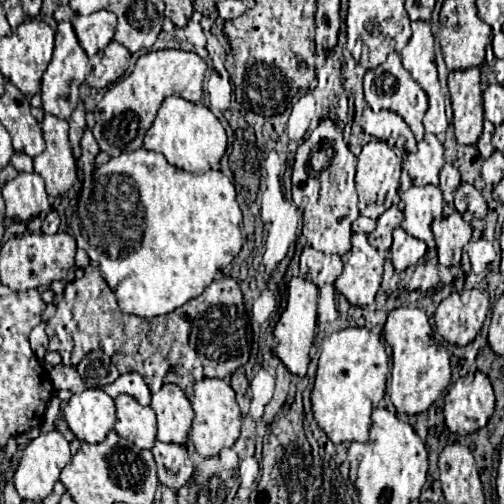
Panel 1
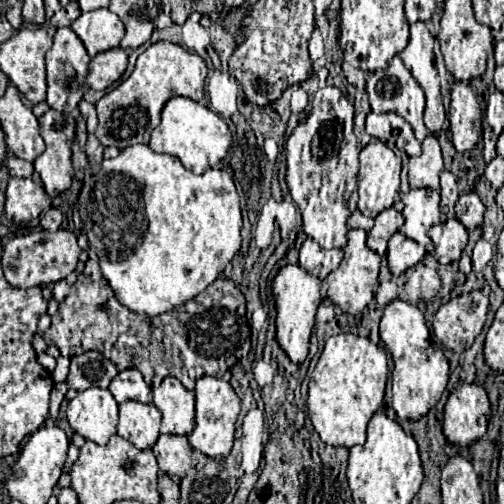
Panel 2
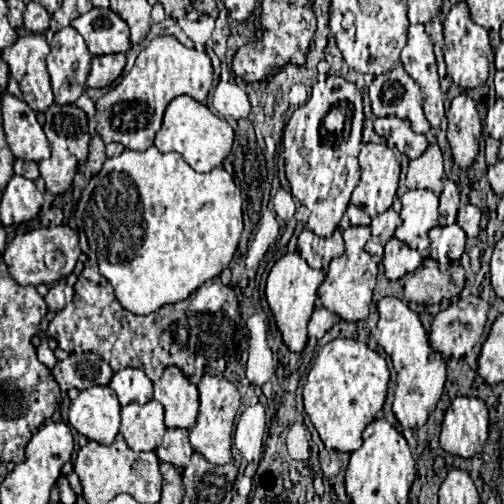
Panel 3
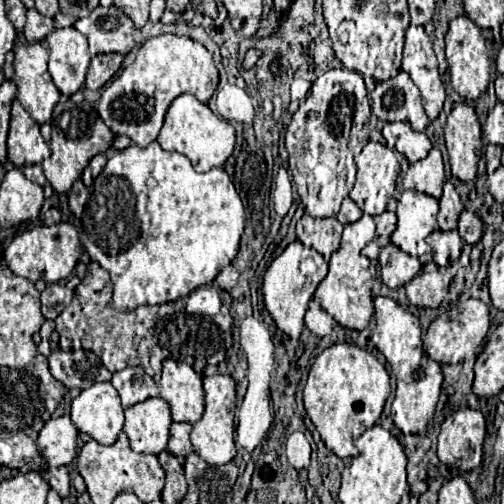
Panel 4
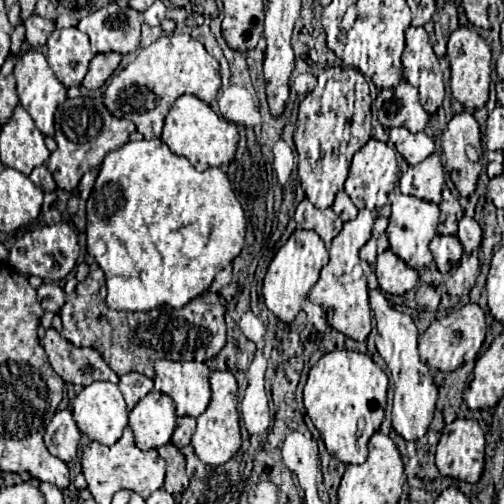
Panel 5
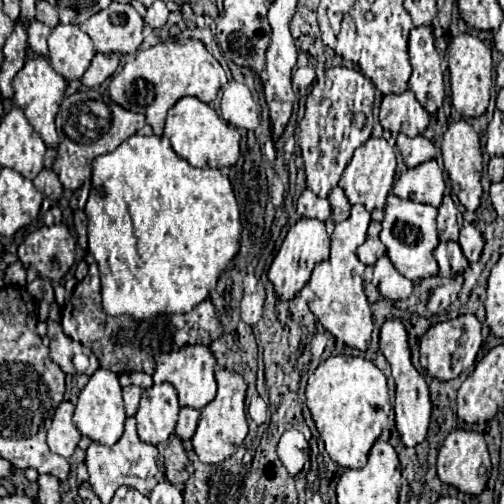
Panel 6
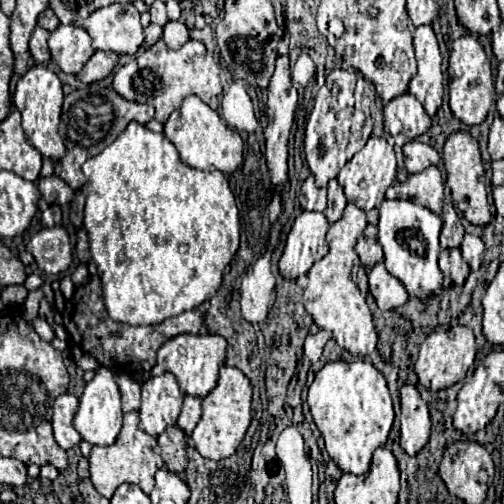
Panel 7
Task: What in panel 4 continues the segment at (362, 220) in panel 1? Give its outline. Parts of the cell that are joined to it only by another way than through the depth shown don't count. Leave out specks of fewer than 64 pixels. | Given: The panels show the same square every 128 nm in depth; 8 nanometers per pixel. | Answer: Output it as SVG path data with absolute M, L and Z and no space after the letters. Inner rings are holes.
M346 198L344 202L342 202L342 208L340 208L340 212L338 212L338 220L340 220L340 224L352 224L352 222L356 222L356 220L360 220L360 216L364 216L364 212L350 200L350 198Z

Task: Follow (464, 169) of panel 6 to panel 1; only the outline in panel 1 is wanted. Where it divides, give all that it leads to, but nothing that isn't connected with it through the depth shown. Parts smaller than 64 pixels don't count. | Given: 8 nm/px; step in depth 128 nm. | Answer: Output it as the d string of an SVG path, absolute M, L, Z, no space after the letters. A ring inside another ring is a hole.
M480 68L452 70L448 74L448 88L454 110L454 130L460 144L476 144L482 134L482 88Z

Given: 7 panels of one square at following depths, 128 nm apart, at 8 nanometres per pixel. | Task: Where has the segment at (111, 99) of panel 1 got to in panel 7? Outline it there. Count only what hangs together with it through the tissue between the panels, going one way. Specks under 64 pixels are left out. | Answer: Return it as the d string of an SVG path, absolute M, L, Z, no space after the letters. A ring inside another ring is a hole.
M158 40L144 54L140 54L132 62L128 62L116 70L112 88L126 100L132 100L138 104L152 104L156 110L154 120L164 124L168 120L170 112L180 108L180 104L186 96L196 94L202 102L210 104L212 98L216 98L222 92L220 66L206 52L206 46L198 40L188 40L178 50L172 50L166 46L164 40Z

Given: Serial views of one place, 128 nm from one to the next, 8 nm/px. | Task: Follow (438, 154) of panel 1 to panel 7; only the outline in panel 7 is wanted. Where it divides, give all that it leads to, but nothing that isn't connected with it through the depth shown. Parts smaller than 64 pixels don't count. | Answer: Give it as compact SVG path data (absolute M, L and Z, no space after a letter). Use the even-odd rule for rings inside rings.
M428 166L418 174L410 174L404 184L396 182L394 186L390 186L385 193L385 198L404 198L404 194L412 202L430 208L434 214L440 214L444 204L444 182L440 170L436 166Z

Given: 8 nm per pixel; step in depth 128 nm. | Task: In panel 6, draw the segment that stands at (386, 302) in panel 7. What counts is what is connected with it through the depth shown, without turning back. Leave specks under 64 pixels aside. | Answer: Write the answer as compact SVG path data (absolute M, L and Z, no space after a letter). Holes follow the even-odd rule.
M382 256L374 264L374 278L372 284L378 288L378 292L388 300L404 300L412 294L412 280L402 276L396 266L390 262L388 256Z

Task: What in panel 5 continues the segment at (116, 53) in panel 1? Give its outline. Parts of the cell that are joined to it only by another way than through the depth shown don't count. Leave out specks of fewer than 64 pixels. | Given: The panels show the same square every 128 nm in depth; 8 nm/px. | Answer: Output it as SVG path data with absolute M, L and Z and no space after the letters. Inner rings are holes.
M108 52L108 54L96 54L90 62L90 70L82 82L84 88L88 90L98 90L108 78L110 74L118 68L122 56L116 52Z

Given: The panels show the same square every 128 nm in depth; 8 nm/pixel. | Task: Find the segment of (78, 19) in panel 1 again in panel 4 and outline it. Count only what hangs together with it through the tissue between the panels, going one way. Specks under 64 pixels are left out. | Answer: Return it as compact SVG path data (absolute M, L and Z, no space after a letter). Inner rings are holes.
M116 6L94 8L92 14L80 18L74 24L74 28L88 38L92 56L104 52L128 54L136 44L132 38L134 32L132 20Z

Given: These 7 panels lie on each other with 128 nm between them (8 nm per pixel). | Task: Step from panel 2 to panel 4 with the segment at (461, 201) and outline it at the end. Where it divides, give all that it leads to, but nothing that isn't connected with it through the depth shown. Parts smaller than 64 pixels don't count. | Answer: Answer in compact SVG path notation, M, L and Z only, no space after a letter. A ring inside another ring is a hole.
M462 210L458 218L458 232L466 244L476 244L482 236L484 224L472 210Z

